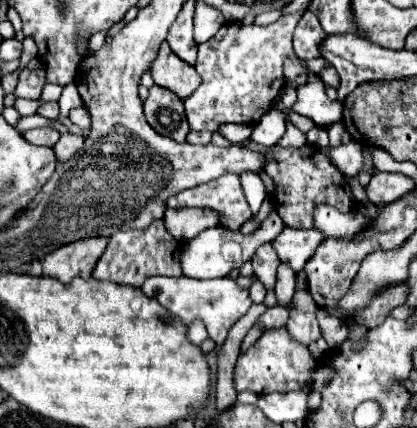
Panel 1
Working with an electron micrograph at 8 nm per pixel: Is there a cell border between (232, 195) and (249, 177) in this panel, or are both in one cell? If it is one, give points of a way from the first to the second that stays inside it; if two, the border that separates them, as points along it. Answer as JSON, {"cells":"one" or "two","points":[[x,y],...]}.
{"cells":"two","points":[[239,175],[240,184],[245,199],[248,201],[249,207],[251,208],[252,214],[254,215]]}

